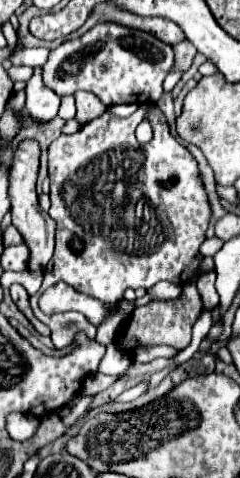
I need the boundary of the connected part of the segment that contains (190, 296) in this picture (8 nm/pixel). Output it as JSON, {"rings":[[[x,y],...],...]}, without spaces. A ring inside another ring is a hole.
{"rings":[[[192,278],[183,285],[183,295],[175,301],[151,301],[149,305],[137,307],[119,337],[119,345],[129,353],[129,349],[137,349],[143,345],[171,345],[177,351],[185,349],[191,341],[191,327],[201,315],[201,299],[197,295],[196,278]]]}

